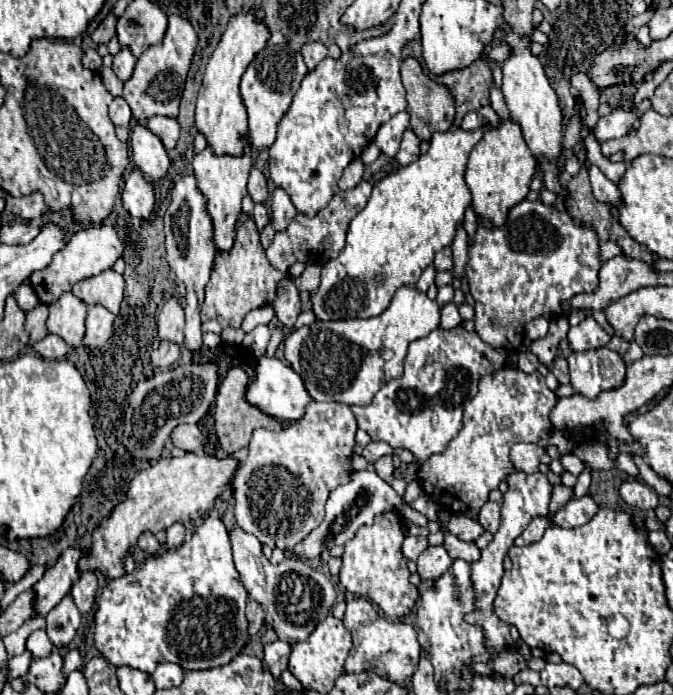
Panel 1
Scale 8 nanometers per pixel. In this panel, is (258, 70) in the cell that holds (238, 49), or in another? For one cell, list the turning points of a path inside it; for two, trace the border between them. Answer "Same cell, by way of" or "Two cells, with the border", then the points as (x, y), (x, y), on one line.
Two cells, with the border (247, 135), (248, 115), (242, 95), (240, 94), (241, 79), (250, 62), (256, 57), (256, 54), (268, 44)

